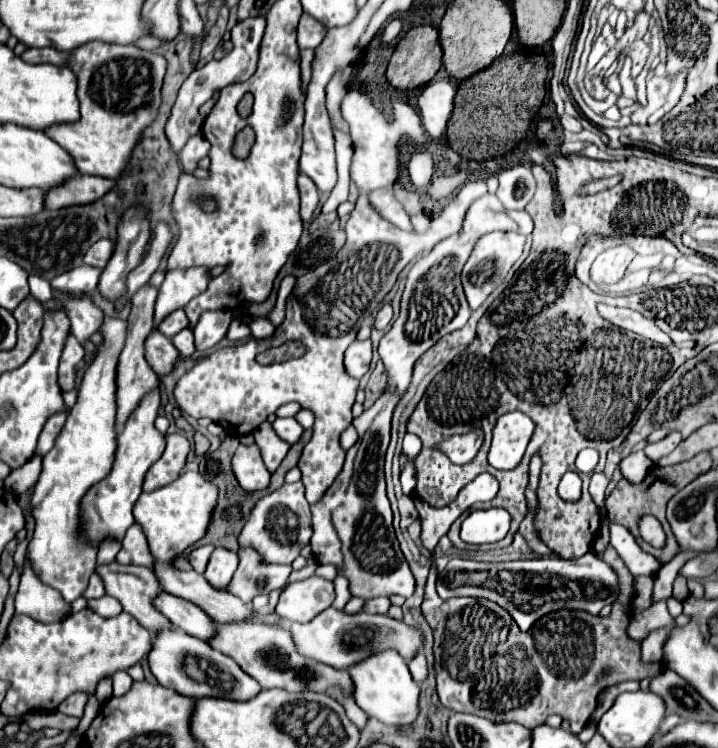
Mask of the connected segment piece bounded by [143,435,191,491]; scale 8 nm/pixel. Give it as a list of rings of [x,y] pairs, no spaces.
[[[167,435],[165,453],[147,471],[143,491],[155,491],[157,487],[163,487],[163,483],[171,483],[175,477],[179,477],[181,469],[185,467],[189,449],[191,445],[183,435]]]

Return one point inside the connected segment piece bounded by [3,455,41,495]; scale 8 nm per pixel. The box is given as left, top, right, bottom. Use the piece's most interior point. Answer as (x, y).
(21, 479)

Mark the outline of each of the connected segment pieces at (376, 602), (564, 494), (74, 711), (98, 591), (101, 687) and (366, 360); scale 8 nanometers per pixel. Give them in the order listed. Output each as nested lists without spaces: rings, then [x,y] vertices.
[[[377,597],[377,599],[371,599],[365,603],[365,609],[367,613],[379,613],[379,615],[385,615],[391,607],[391,601],[387,597]]]
[[[565,473],[557,487],[557,493],[565,501],[579,501],[581,499],[581,477],[577,473]]]
[[[77,691],[75,695],[69,695],[69,697],[67,697],[67,699],[65,699],[57,709],[59,709],[61,713],[65,713],[65,715],[81,718],[84,713],[87,699],[89,699],[89,695],[87,695],[87,693]]]
[[[95,573],[95,575],[91,575],[91,579],[89,579],[89,585],[87,585],[87,589],[83,591],[83,597],[85,599],[93,599],[93,597],[103,597],[105,593],[103,593],[103,581],[101,581],[101,577]]]
[[[105,677],[99,681],[99,685],[95,689],[95,697],[99,703],[105,703],[111,697],[111,677]]]
[[[353,341],[345,351],[345,369],[349,375],[361,379],[369,371],[371,363],[371,341]]]

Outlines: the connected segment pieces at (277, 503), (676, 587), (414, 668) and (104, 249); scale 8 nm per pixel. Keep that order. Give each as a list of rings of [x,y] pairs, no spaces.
[[[285,483],[273,493],[265,495],[263,499],[257,501],[257,505],[251,511],[251,517],[247,525],[243,527],[239,535],[239,543],[255,547],[265,561],[269,563],[293,563],[301,549],[309,543],[311,539],[311,511],[309,503],[305,499],[305,487],[303,483]]]
[[[677,575],[677,579],[673,581],[673,597],[683,601],[689,597],[689,589],[687,589],[687,579],[683,575]]]
[[[419,651],[419,655],[415,655],[415,659],[411,659],[407,665],[409,665],[409,671],[411,671],[415,683],[421,683],[427,677],[427,663],[425,663],[423,651]]]
[[[99,239],[97,243],[93,243],[89,247],[89,251],[85,253],[83,261],[87,265],[93,265],[93,267],[103,269],[107,265],[107,261],[111,259],[111,253],[113,253],[113,241],[111,239]]]

